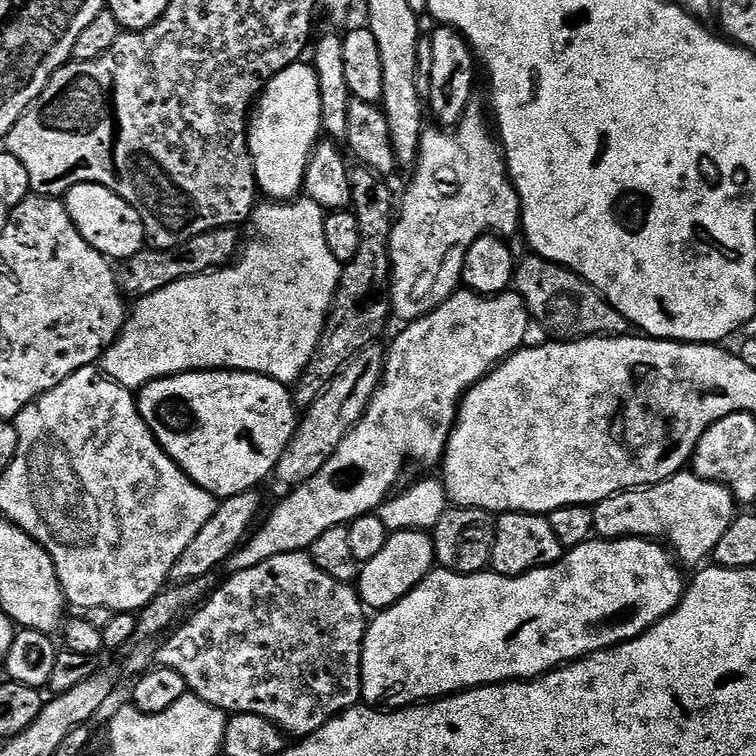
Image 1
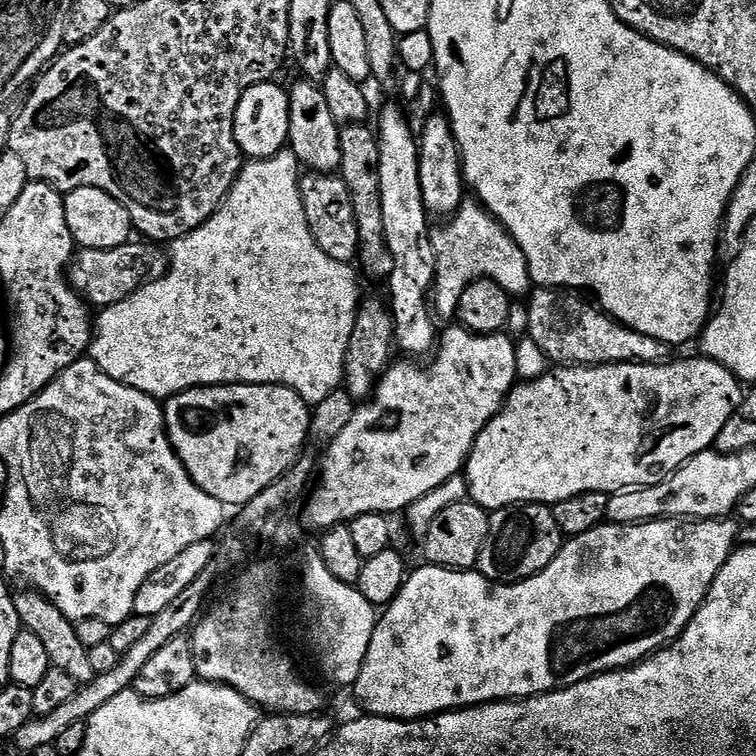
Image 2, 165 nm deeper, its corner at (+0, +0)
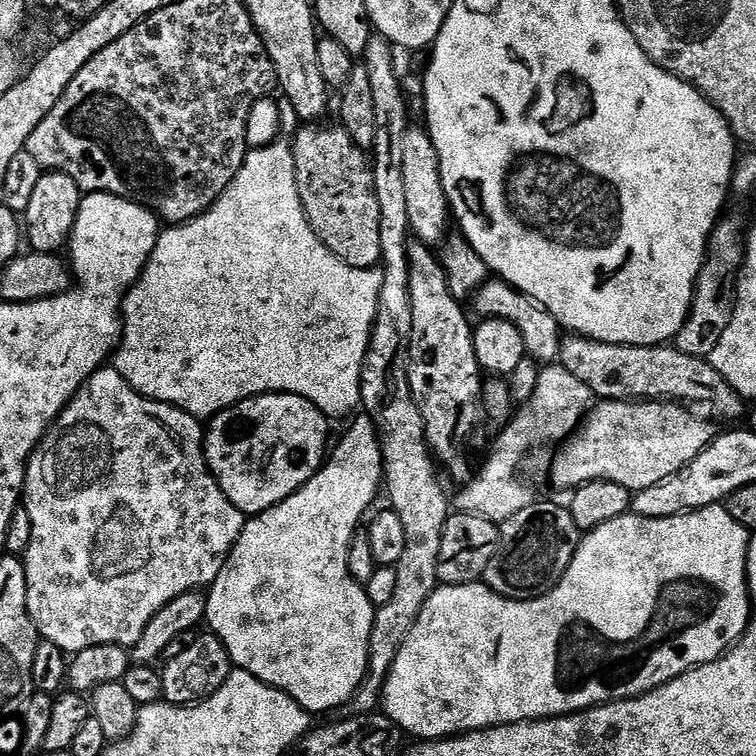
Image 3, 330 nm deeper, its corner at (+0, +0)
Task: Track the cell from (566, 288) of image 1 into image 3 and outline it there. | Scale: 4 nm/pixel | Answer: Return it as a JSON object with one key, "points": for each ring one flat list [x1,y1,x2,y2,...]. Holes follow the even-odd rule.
{"points":[[572,334,561,339,558,363,600,400,663,400,685,406,708,404,711,419,716,422,740,420,744,416,744,397,729,386,711,362,702,356,682,354,675,346,603,344,600,340]]}

